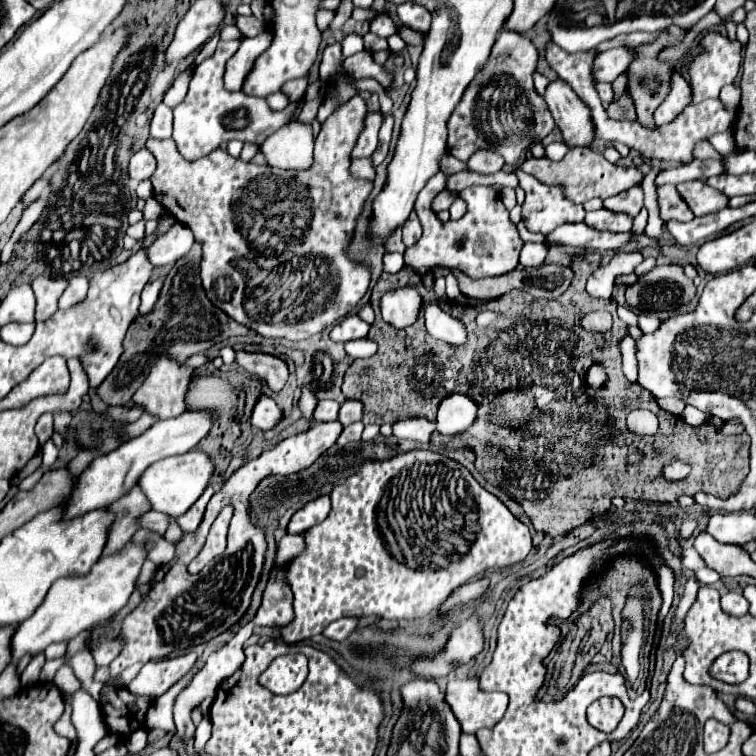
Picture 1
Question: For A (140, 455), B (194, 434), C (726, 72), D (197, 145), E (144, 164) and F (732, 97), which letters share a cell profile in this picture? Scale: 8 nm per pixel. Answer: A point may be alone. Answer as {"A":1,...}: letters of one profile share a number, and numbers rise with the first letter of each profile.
{"A":1,"B":1,"C":2,"D":3,"E":4,"F":5}

